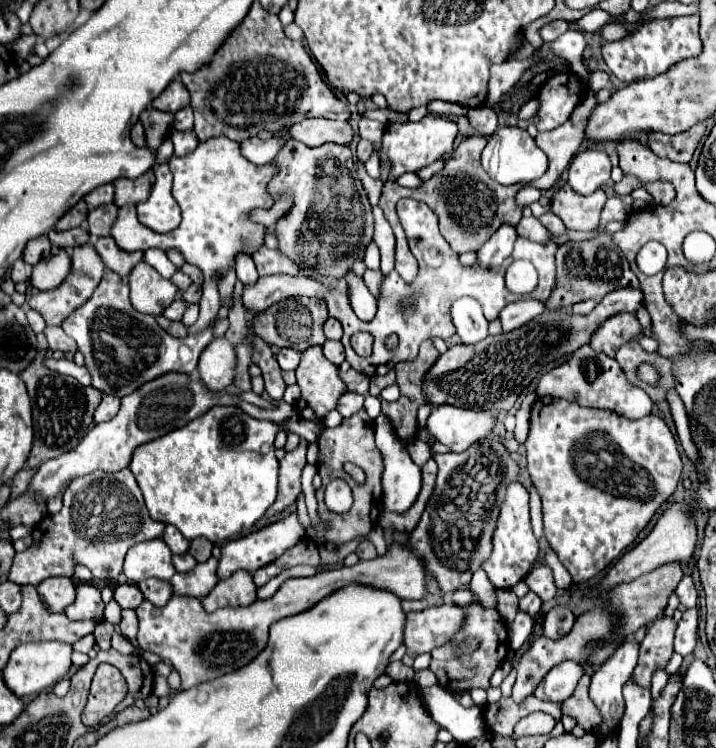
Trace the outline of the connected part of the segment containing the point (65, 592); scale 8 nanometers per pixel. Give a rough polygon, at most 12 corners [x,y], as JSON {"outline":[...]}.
{"outline":[[47,578],[37,592],[51,612],[75,600],[75,580]]}

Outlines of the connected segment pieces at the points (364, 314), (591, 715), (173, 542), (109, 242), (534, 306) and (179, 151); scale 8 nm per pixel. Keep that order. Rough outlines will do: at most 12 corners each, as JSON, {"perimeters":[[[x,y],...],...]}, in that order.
{"perimeters":[[[347,272],[349,302],[363,322],[375,316],[373,294],[355,272]],[[583,674],[561,706],[587,732],[603,724],[589,698],[591,676]],[[171,524],[163,540],[173,554],[185,554],[189,540]],[[111,236],[99,238],[95,250],[119,276],[143,260],[143,252],[125,252]],[[525,298],[501,312],[503,332],[543,314],[545,302]],[[173,130],[175,154],[185,156],[199,144],[193,130]]]}

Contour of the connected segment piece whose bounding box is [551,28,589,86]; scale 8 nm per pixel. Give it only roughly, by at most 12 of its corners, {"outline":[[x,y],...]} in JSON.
{"outline":[[569,28],[551,44],[555,56],[589,86],[589,70],[581,62],[587,40]]}

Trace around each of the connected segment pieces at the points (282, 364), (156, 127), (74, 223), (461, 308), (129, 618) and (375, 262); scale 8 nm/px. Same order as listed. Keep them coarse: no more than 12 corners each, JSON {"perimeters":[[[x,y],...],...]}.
{"perimeters":[[[281,348],[275,358],[281,370],[295,370],[301,354]],[[147,108],[139,116],[147,146],[157,150],[173,114]],[[77,202],[57,222],[57,230],[71,230],[85,222],[87,204]],[[473,298],[451,308],[463,344],[487,338],[489,322]],[[121,610],[119,630],[127,640],[135,642],[137,614]],[[367,246],[363,262],[367,268],[379,268],[379,248]]]}

